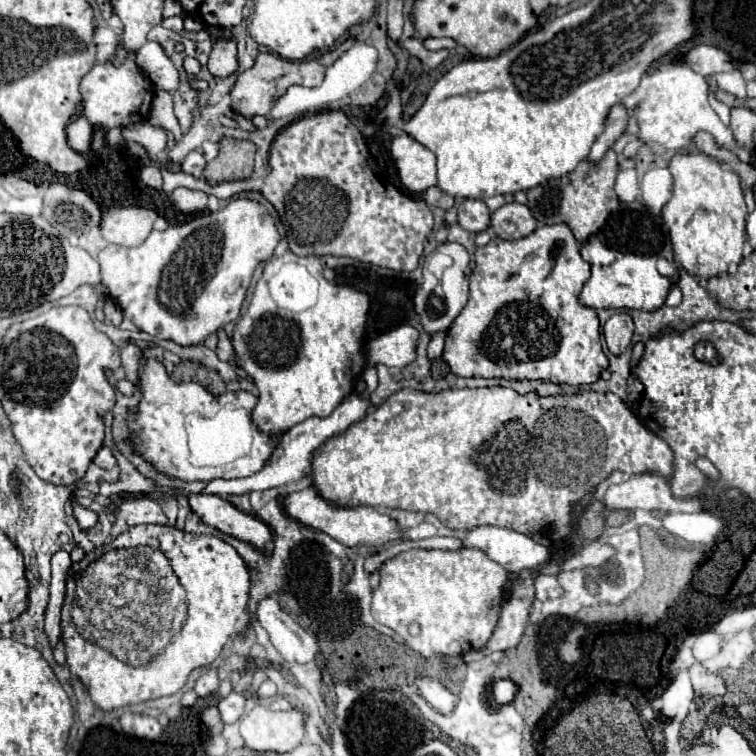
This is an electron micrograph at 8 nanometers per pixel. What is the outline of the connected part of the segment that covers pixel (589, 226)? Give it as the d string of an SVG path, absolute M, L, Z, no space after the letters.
M608 150L600 162L582 160L578 168L566 176L546 180L546 184L540 184L536 188L530 188L528 194L528 208L532 210L534 218L540 224L566 224L574 232L574 238L584 244L588 236L592 236L608 218L610 212L614 212L620 204L614 182L618 176L618 154L614 150Z

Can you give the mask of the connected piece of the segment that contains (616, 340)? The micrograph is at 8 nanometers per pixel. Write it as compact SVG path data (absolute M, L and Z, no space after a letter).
M614 314L606 320L604 338L614 356L620 356L622 352L626 352L626 348L632 342L632 332L634 332L634 324L630 314Z

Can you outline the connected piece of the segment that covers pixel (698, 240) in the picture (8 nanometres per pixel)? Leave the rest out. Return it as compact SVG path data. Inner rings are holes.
M704 152L674 154L668 164L674 176L672 198L664 204L662 218L670 230L676 262L690 274L712 278L728 270L732 262L742 260L742 242L746 236L746 202L740 176L724 170L722 164Z

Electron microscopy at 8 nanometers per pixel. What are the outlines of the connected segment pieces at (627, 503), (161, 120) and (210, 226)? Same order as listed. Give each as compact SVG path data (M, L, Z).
M642 472L618 486L610 486L604 504L608 510L658 510L658 512L696 512L702 508L698 498L678 498L672 494L670 478Z
M156 90L154 92L154 100L152 100L148 122L152 126L160 126L160 128L172 132L174 138L180 140L182 130L180 130L180 124L178 124L176 116L174 116L174 110L172 110L172 96L170 96L170 92L164 92L164 90Z
M230 198L226 206L216 212L202 212L184 224L168 226L164 232L152 230L146 242L136 248L110 244L100 252L98 262L102 268L102 284L108 288L110 298L120 308L124 306L124 314L140 330L184 346L204 342L208 334L240 316L254 268L274 254L278 242L280 232L270 210L262 202L252 198Z

